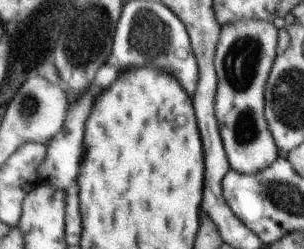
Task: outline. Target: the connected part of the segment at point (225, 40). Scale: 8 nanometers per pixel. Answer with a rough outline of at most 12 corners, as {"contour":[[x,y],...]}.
{"contour":[[273,21],[221,27],[215,115],[232,169],[279,156],[265,117]]}

